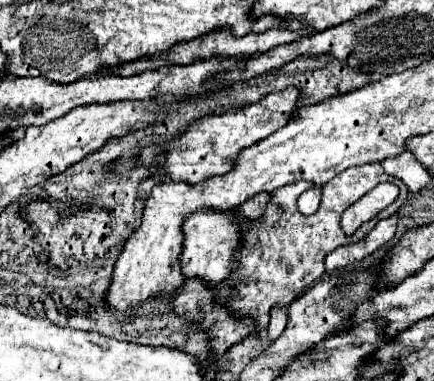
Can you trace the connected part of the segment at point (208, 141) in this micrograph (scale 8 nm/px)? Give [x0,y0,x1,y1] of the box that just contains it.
[140,86,302,184]

